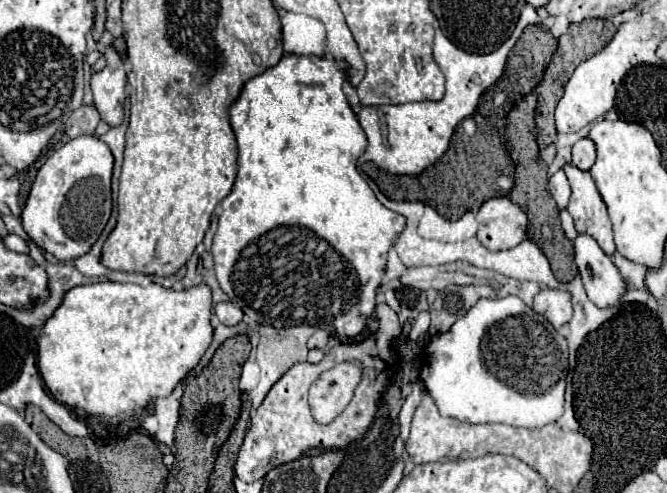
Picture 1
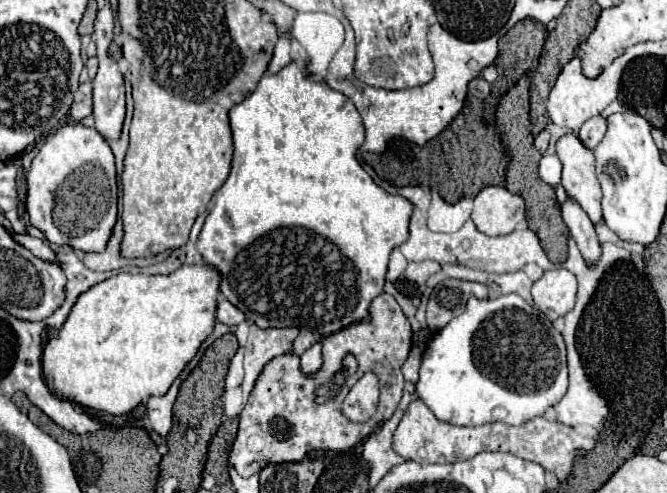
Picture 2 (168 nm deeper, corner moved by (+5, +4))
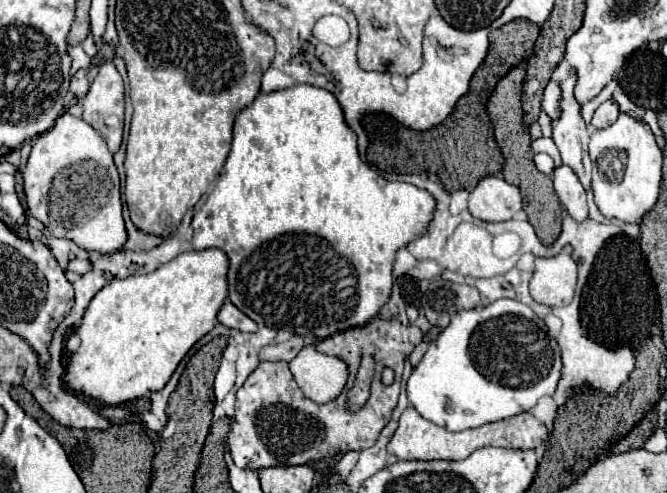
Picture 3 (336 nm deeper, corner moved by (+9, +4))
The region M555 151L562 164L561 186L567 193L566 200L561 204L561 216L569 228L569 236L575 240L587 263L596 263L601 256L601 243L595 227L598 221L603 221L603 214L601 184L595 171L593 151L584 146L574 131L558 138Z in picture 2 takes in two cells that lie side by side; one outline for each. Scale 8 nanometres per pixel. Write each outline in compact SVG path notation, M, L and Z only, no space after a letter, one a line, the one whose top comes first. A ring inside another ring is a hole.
M571 131L555 144L557 158L562 164L561 186L567 195L579 202L590 221L603 221L602 191L595 171L593 151L586 148L578 133Z
M569 195L561 204L561 216L569 228L569 236L572 237L580 253L587 260L587 263L596 263L601 256L601 243L596 232L596 225L590 221L590 217Z

